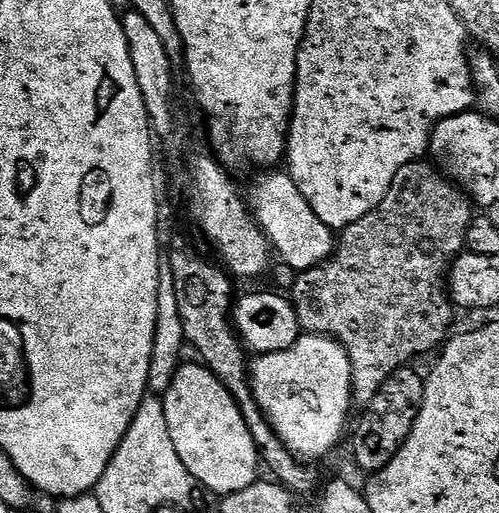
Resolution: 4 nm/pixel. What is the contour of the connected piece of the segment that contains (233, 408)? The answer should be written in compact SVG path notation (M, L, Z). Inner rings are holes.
M182 364L162 397L176 455L180 455L184 467L188 467L203 489L215 495L244 491L244 487L260 477L258 444L248 431L241 407L224 383L204 364L195 364Z

